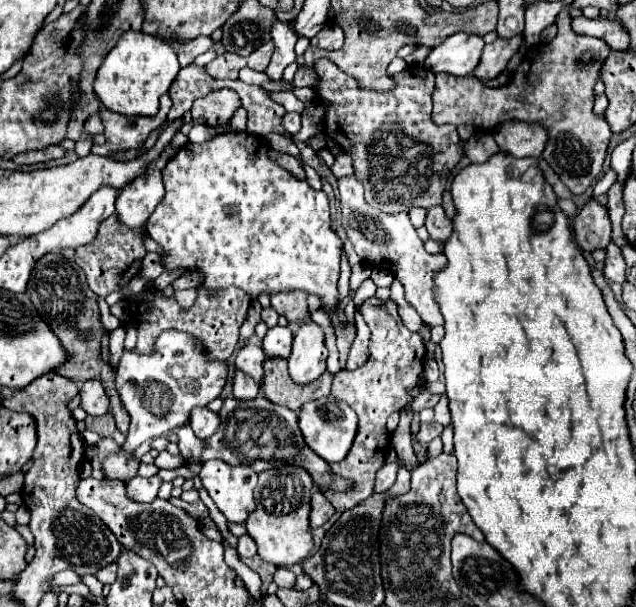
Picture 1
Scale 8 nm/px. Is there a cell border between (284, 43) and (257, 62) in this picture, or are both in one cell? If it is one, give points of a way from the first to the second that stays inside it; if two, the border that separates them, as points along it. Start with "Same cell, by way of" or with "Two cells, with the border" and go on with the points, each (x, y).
Two cells, with the border (265, 72), (267, 66), (269, 66), (269, 64), (271, 63), (271, 58), (274, 54), (274, 44), (273, 41), (271, 41)

